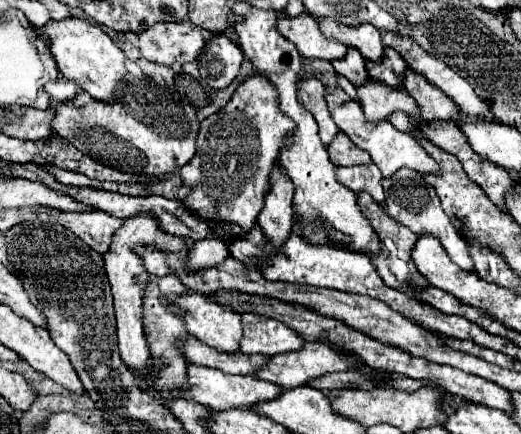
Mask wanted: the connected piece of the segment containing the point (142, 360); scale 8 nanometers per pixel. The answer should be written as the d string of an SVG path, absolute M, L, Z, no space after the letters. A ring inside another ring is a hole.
M137 215L129 217L121 229L115 233L109 251L103 255L105 259L105 271L111 283L111 293L115 301L115 317L117 317L117 335L119 335L119 349L121 349L121 359L125 365L131 369L131 373L141 379L147 361L151 359L151 353L147 349L147 339L143 333L143 285L147 285L149 273L145 273L139 255L133 251L135 245L145 245L145 243L157 243L157 239L173 239L171 235L165 235L157 219L151 215Z

